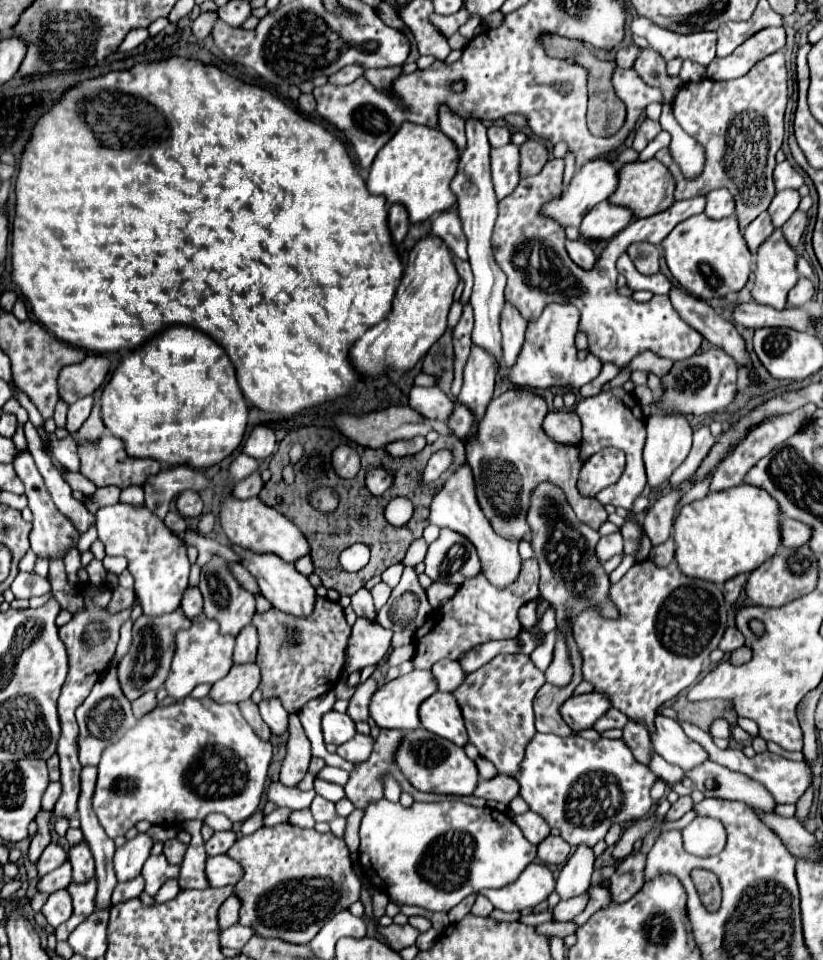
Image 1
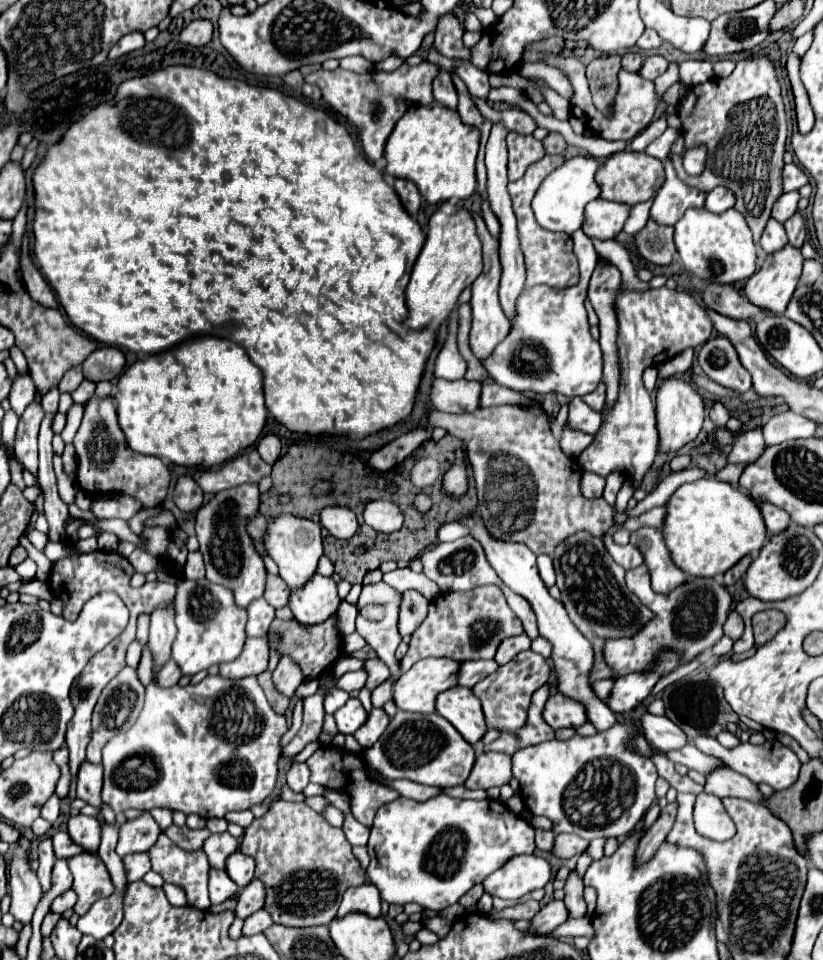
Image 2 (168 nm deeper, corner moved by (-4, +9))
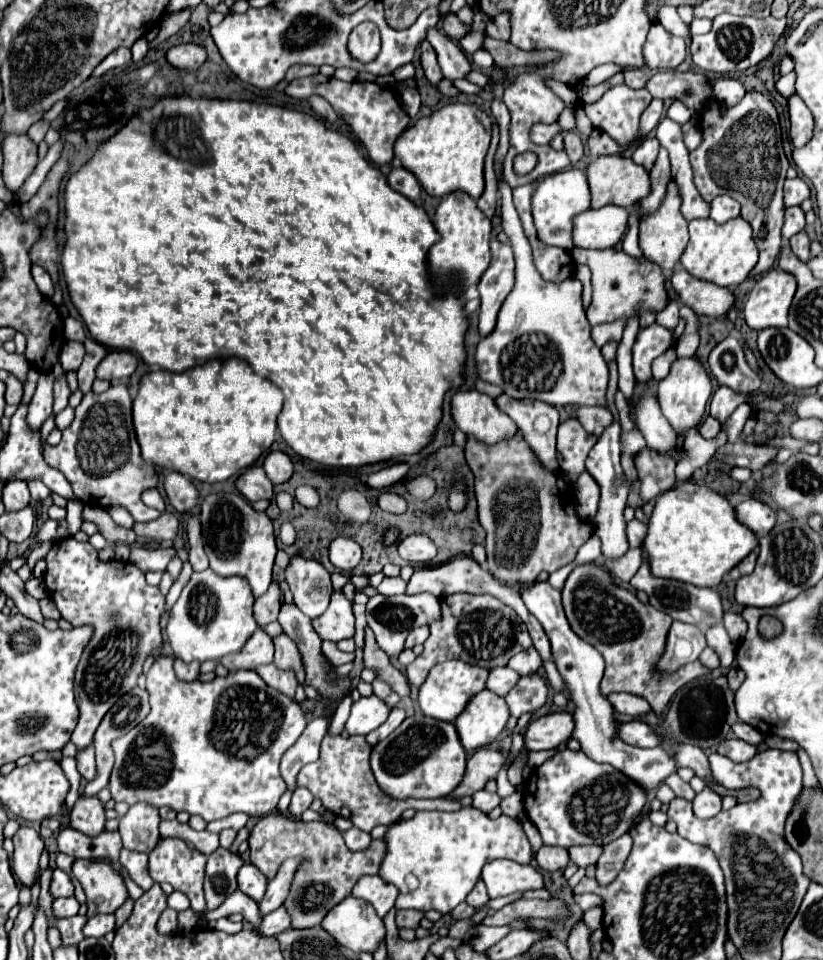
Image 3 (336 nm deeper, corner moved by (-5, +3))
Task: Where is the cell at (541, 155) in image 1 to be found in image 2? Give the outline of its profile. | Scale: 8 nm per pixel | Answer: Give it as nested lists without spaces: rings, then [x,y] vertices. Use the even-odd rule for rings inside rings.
[[[548,132],[548,136],[542,140],[546,154],[564,154],[566,140],[558,132]]]

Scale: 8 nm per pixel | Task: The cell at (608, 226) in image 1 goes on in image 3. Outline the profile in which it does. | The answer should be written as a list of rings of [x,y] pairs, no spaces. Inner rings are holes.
[[[603,206],[599,210],[589,208],[581,214],[577,214],[577,218],[573,218],[573,244],[577,248],[591,248],[591,250],[613,248],[621,242],[625,230],[627,230],[627,218],[629,218],[629,210],[625,210],[621,206]]]

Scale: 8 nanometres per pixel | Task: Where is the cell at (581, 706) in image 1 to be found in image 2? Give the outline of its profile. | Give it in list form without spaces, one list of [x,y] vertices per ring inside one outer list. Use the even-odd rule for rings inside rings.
[[[556,692],[544,706],[544,720],[558,730],[562,726],[578,728],[588,720],[588,716],[584,716],[584,704],[576,704],[576,700],[568,700],[568,696]]]

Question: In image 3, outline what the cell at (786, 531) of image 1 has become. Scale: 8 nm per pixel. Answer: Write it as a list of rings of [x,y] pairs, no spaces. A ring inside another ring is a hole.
[[[749,498],[735,506],[737,520],[747,526],[755,536],[765,536],[775,526],[775,510],[761,500]]]

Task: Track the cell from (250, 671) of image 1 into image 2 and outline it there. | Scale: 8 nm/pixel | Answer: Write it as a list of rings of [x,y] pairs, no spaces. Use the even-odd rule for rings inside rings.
[[[248,638],[242,654],[226,664],[220,664],[220,676],[240,680],[244,676],[258,676],[268,666],[268,642],[266,638]]]

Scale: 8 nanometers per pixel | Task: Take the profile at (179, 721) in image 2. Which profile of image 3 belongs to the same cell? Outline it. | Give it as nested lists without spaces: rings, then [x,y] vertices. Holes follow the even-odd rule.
[[[159,656],[155,660],[153,668],[147,674],[147,692],[149,692],[149,704],[151,704],[151,710],[149,710],[147,718],[141,724],[137,724],[133,730],[129,730],[125,736],[121,736],[121,738],[117,738],[113,742],[113,750],[115,750],[115,758],[117,760],[115,760],[115,768],[111,772],[109,790],[111,790],[111,798],[115,802],[127,802],[127,804],[149,802],[155,808],[171,806],[177,812],[185,810],[189,814],[199,814],[199,816],[205,818],[205,822],[219,820],[219,818],[225,818],[229,814],[235,814],[235,812],[243,812],[243,814],[247,814],[251,818],[261,818],[261,816],[271,814],[277,808],[277,802],[279,802],[279,798],[285,792],[285,782],[283,782],[281,772],[279,772],[281,756],[285,754],[285,750],[289,750],[297,742],[297,738],[303,734],[303,730],[307,726],[307,716],[305,716],[301,704],[295,698],[285,698],[285,694],[281,694],[279,690],[273,690],[273,688],[265,686],[265,682],[259,678],[259,674],[255,670],[237,670],[237,672],[233,672],[229,676],[217,676],[215,680],[211,680],[207,684],[201,682],[201,680],[181,682],[175,676],[171,656]]]

